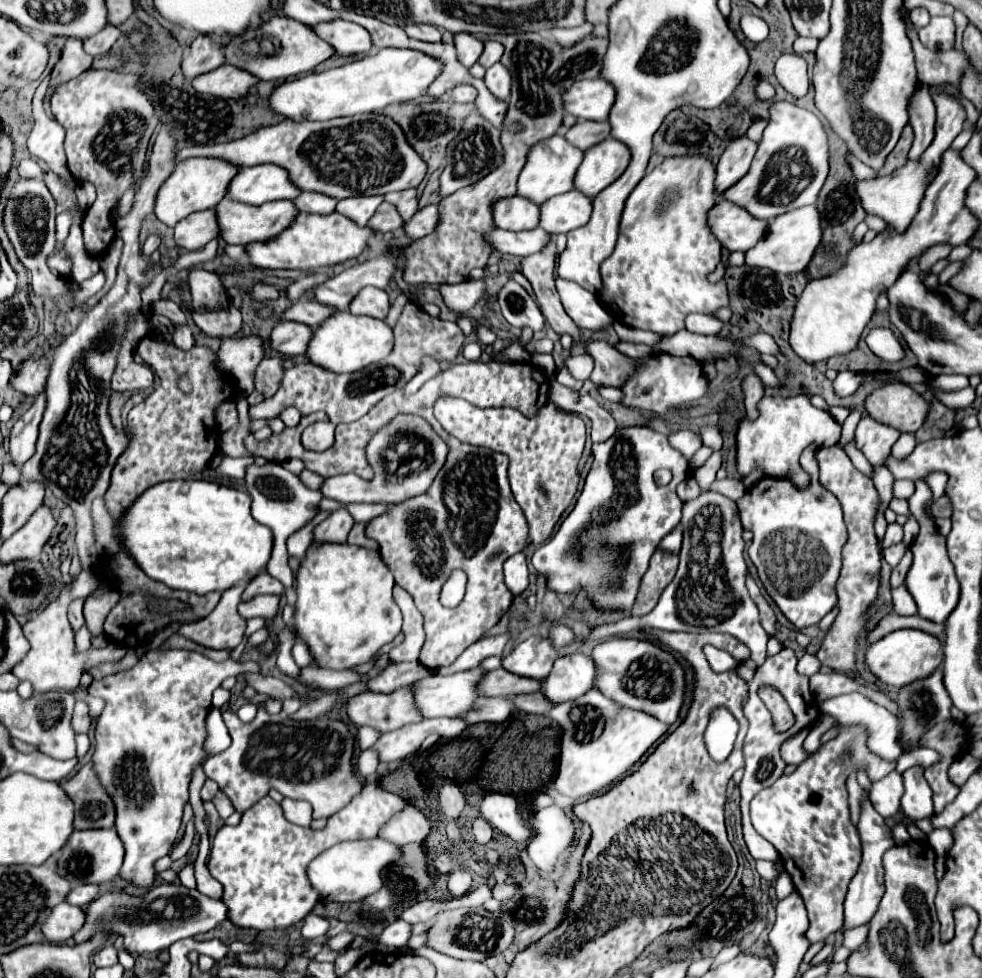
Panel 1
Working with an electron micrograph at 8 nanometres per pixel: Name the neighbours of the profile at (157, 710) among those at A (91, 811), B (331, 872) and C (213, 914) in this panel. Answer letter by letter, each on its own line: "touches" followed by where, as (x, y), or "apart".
A: touches (107, 792)
B: apart
C: touches (146, 890)

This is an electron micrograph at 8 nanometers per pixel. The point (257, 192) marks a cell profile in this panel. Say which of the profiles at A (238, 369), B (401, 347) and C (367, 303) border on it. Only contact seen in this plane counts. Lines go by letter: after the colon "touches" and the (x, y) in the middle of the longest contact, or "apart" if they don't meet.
A: apart
B: apart
C: apart

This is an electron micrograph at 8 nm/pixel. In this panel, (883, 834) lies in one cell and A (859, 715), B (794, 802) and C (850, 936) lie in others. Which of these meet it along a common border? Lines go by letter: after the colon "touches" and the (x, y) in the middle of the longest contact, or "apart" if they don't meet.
A: apart
B: touches (853, 876)
C: touches (855, 927)

